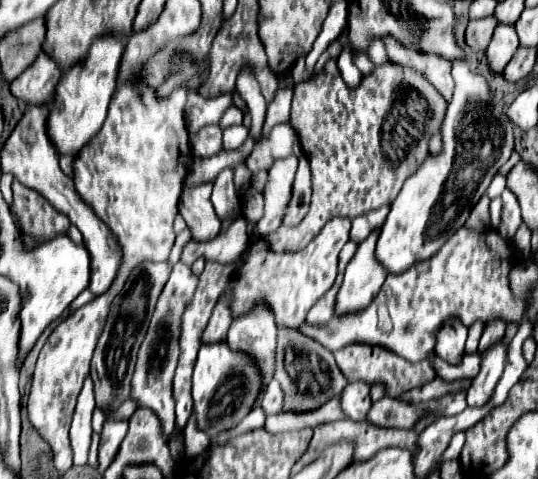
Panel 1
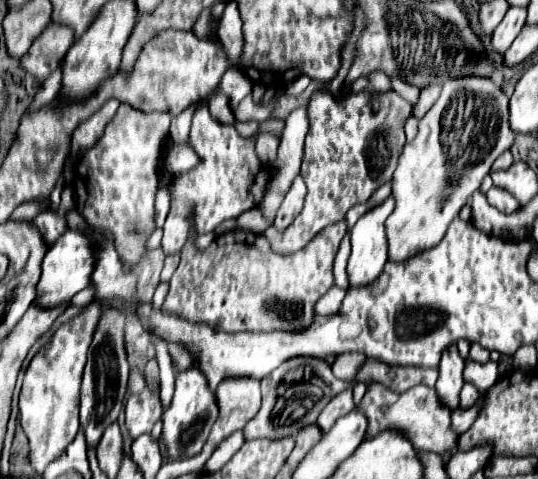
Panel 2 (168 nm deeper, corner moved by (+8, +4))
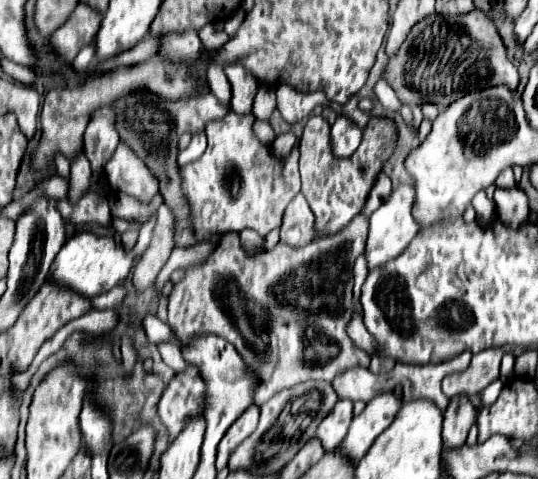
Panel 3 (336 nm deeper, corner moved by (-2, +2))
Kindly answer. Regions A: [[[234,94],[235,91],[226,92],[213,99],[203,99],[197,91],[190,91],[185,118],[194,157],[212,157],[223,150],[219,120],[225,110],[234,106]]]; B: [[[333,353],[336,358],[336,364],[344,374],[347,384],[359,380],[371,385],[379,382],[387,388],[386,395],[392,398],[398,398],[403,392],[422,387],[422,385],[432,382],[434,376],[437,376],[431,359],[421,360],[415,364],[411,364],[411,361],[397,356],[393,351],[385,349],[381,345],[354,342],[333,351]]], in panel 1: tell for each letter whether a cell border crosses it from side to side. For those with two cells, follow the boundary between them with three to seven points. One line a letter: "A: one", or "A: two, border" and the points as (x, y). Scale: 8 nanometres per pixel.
A: two, border (218, 124), (209, 123), (202, 126), (190, 139)
B: one

